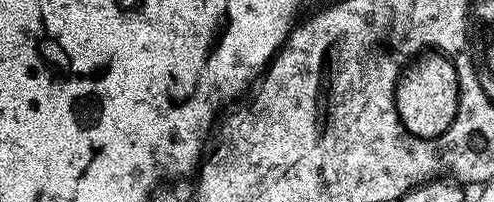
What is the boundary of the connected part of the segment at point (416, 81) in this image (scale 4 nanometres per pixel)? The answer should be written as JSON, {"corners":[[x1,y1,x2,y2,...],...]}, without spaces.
{"corners":[[430,51,419,56,407,70,401,72,395,91,395,104,401,123,410,133,424,139,438,138,454,121,457,111,459,87,457,71,453,62,441,52]]}

